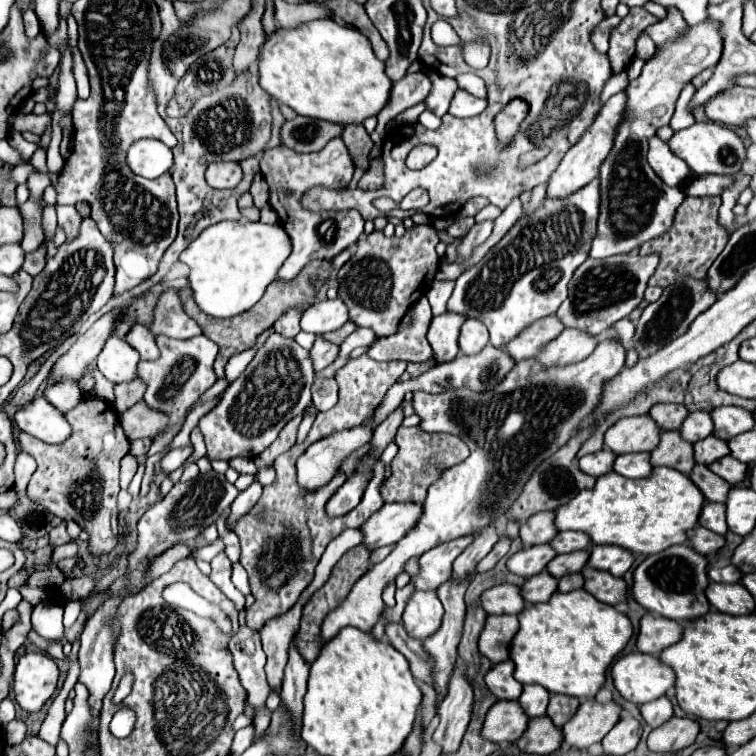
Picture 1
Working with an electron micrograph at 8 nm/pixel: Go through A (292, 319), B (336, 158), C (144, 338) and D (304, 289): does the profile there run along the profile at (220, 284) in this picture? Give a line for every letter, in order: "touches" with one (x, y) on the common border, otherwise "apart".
A: apart
B: touches (291, 247)
C: apart
D: touches (228, 317)

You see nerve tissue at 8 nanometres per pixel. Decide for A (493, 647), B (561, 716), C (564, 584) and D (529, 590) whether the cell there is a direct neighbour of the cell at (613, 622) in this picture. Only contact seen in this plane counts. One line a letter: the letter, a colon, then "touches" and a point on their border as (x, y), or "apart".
A: touches (513, 636)
B: touches (567, 695)
C: touches (569, 591)
D: touches (542, 602)

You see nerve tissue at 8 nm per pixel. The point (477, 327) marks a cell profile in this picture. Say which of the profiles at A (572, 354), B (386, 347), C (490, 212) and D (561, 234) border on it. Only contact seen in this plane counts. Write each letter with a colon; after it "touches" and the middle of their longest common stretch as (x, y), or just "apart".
A: apart
B: apart
C: apart
D: touches (483, 323)

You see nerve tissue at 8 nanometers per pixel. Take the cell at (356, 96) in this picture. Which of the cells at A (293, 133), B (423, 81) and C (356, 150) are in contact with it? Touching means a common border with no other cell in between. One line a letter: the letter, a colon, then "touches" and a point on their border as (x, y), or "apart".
A: touches (320, 120)
B: touches (389, 98)
C: touches (352, 124)

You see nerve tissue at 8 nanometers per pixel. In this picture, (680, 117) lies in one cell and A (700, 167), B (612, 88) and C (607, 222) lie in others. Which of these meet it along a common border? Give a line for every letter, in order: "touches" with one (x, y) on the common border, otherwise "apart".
A: touches (685, 128)
B: apart
C: touches (677, 100)

